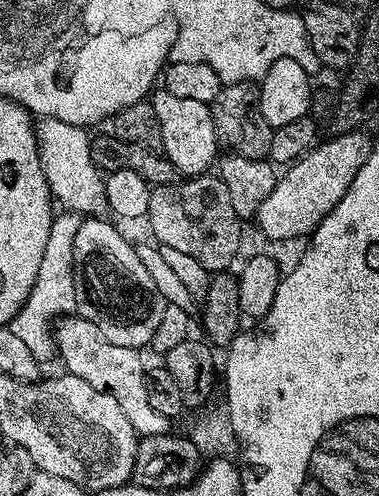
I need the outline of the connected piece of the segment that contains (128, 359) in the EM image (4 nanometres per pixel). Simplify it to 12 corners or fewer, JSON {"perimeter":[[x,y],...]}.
{"perimeter":[[61,318],[56,353],[71,377],[110,393],[142,437],[169,433],[148,400],[137,349],[96,323]]}

